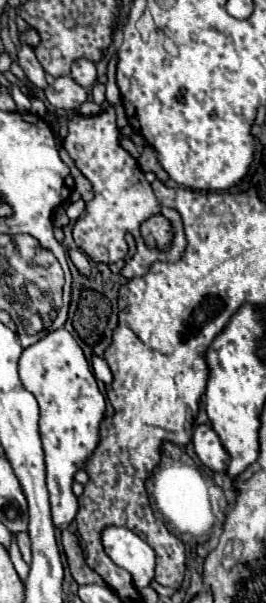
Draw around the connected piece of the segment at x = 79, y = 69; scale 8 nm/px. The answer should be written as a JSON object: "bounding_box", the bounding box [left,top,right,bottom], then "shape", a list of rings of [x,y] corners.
{"bounding_box":[70,59,96,87],"shape":[[[78,59],[74,65],[72,65],[72,71],[70,71],[70,77],[82,85],[82,87],[92,87],[96,83],[96,65],[94,63],[88,63],[88,59]]]}

